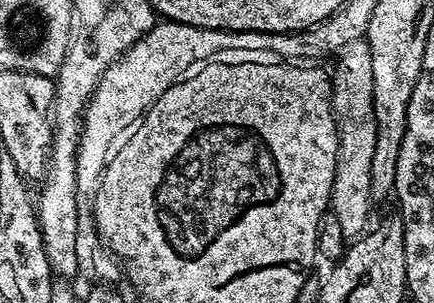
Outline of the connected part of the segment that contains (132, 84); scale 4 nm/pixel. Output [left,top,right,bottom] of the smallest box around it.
[76,20,336,282]

